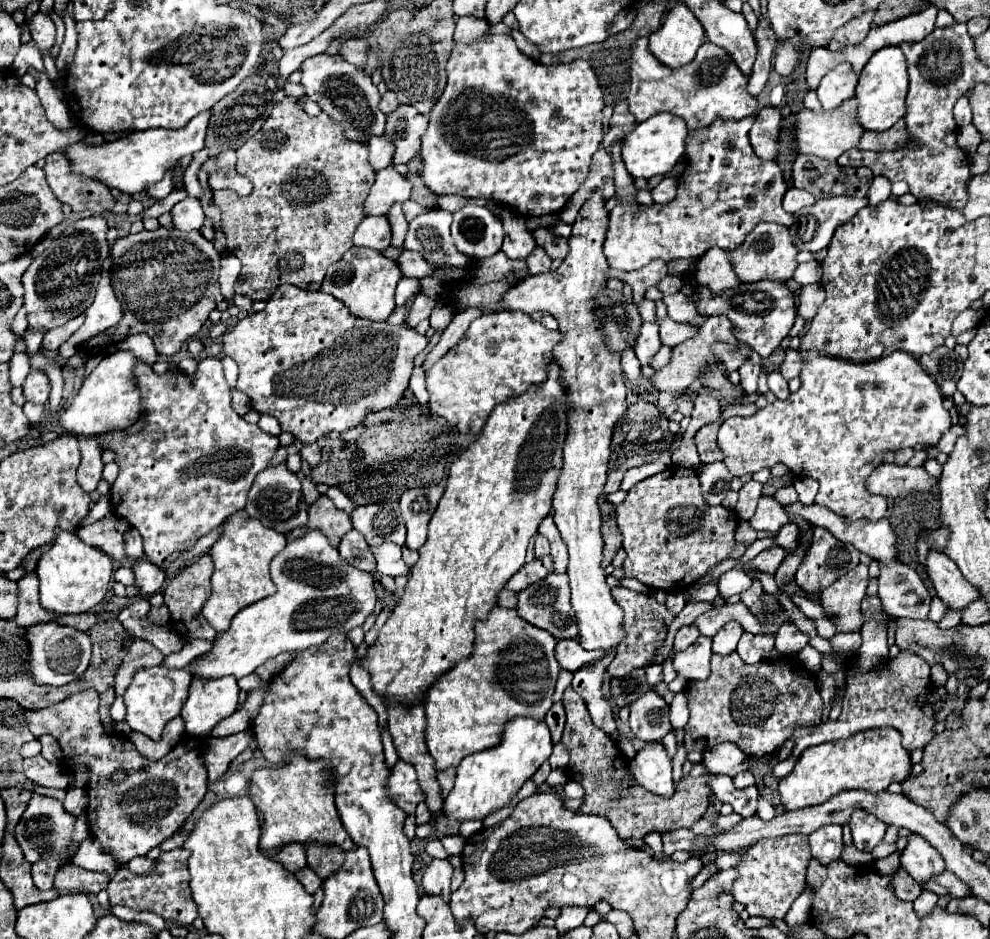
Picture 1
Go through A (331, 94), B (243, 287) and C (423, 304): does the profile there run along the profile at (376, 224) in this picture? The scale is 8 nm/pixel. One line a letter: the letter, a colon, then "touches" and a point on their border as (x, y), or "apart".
A: apart
B: touches (355, 229)
C: apart

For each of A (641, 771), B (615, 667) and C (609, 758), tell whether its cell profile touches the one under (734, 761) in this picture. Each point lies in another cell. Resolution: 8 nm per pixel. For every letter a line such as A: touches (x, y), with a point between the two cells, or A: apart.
A: apart
B: apart
C: touches (706, 767)

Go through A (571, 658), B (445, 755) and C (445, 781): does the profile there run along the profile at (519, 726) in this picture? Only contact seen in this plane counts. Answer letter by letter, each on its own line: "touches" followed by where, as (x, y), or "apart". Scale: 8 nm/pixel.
A: apart
B: touches (500, 736)
C: touches (452, 784)

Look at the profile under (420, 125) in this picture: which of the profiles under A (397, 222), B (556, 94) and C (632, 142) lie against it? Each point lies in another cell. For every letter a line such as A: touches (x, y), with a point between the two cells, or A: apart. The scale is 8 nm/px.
A: apart
B: touches (422, 134)
C: apart

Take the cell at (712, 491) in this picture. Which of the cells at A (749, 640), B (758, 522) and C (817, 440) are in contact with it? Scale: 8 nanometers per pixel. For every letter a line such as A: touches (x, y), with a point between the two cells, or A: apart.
A: apart
B: apart
C: touches (728, 468)

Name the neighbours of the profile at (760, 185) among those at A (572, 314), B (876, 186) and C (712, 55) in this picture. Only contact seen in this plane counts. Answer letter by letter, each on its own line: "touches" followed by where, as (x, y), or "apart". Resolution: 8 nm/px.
A: touches (604, 240)
B: apart
C: touches (722, 119)

